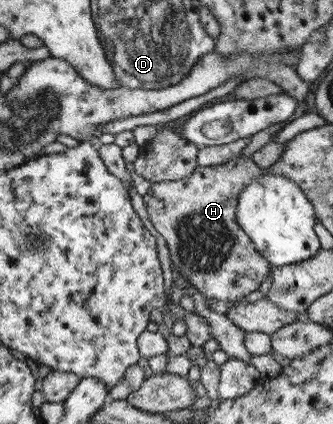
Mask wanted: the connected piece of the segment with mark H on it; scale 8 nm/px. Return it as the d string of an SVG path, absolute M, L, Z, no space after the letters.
M241 155L220 166L197 166L192 176L188 178L153 183L149 192L143 195L143 200L150 215L150 221L166 240L174 269L203 295L212 297L212 300L238 302L240 305L234 305L232 309L228 309L224 313L234 325L245 332L262 332L271 336L287 323L296 321L300 312L286 312L280 309L250 309L250 305L244 305L244 301L242 301L246 295L258 290L264 278L270 275L272 268L271 263L264 259L250 236L246 235L237 222L237 196L251 181L260 176L260 169L258 165L254 164L252 157L242 158Z

